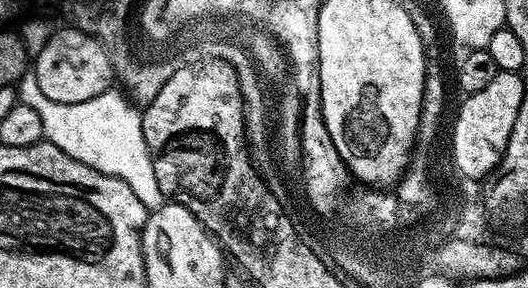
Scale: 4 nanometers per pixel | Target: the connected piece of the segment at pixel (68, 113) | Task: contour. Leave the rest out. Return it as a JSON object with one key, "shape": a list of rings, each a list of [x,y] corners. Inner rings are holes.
{"shape":[[[28,72],[17,83],[17,98],[22,105],[35,109],[37,116],[41,116],[44,139],[61,148],[61,152],[73,156],[73,160],[81,160],[81,164],[97,172],[129,184],[133,196],[137,196],[148,211],[164,205],[157,176],[153,176],[153,160],[145,144],[143,115],[138,109],[135,111],[115,88],[93,96],[93,100],[81,100],[81,104],[57,104],[57,100],[49,100],[49,96],[41,92],[35,73]]]}

